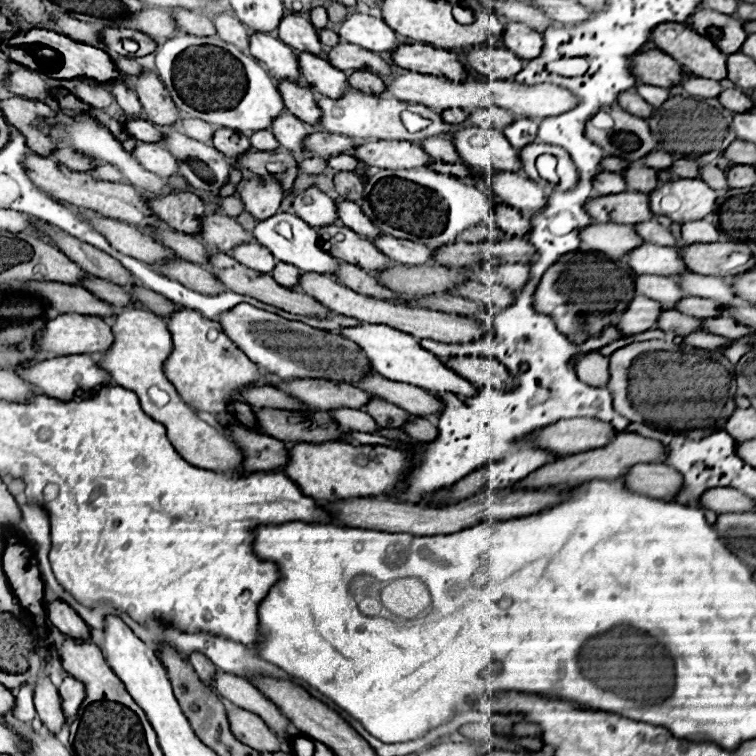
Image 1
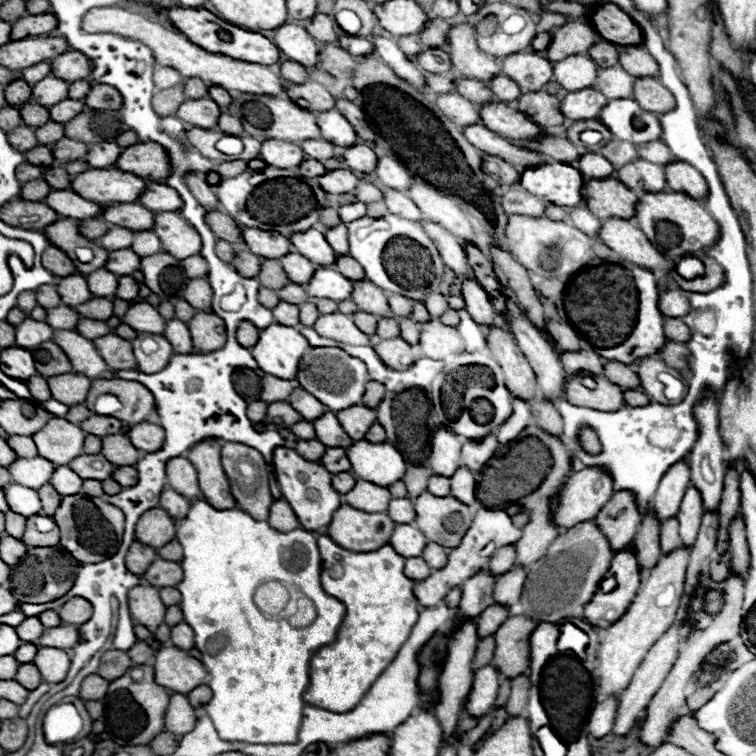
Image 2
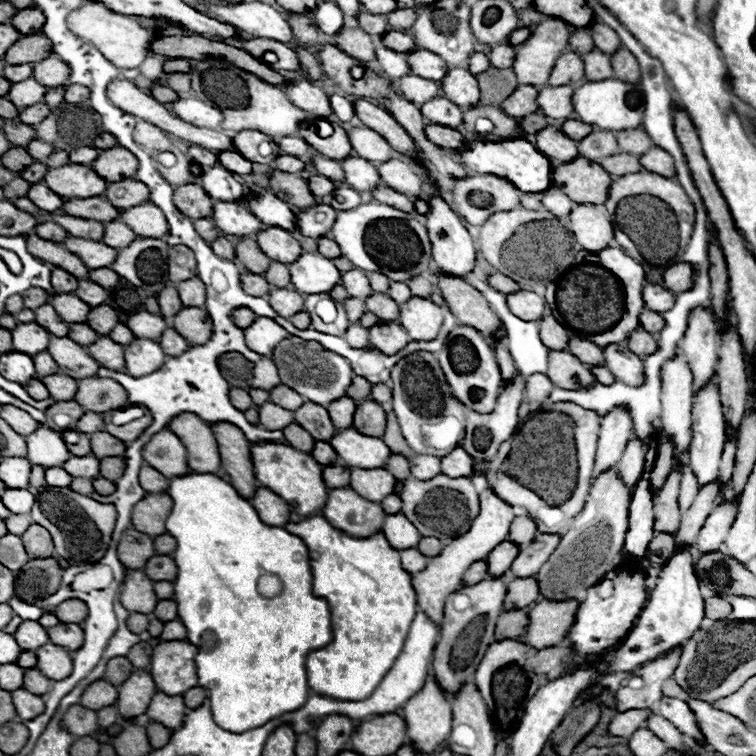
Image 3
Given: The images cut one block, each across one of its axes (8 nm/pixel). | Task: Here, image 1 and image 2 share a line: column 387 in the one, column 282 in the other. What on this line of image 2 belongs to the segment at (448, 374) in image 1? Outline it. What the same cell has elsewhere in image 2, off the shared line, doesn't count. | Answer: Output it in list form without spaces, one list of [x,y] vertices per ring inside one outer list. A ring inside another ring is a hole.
[[[270,324],[258,332],[258,342],[250,352],[266,374],[288,380],[296,378],[296,368],[306,348],[308,342],[296,328]]]

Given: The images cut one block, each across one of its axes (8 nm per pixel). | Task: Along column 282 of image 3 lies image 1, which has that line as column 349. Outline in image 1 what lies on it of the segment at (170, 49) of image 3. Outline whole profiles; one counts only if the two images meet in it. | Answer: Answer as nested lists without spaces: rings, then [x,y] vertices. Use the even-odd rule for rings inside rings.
[[[362,70],[348,76],[348,84],[350,84],[350,88],[356,88],[364,94],[382,94],[386,90],[386,84],[382,82],[380,76],[372,74],[372,72],[362,72]]]

